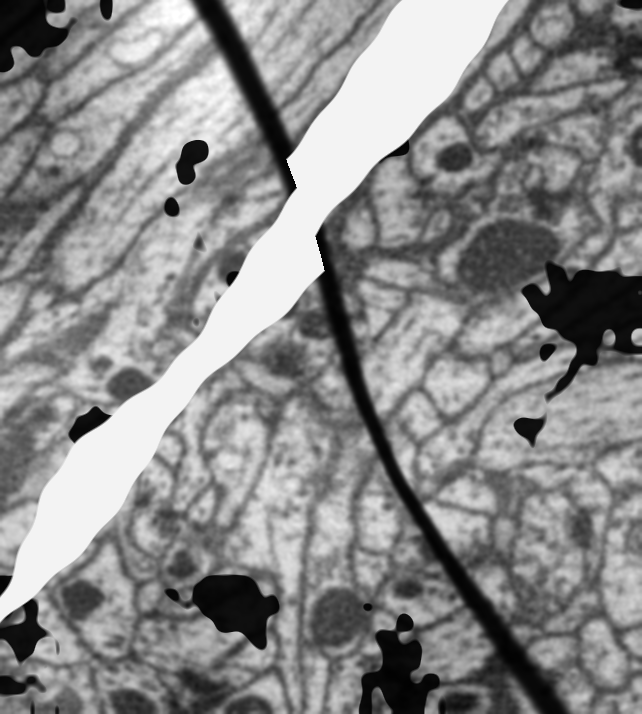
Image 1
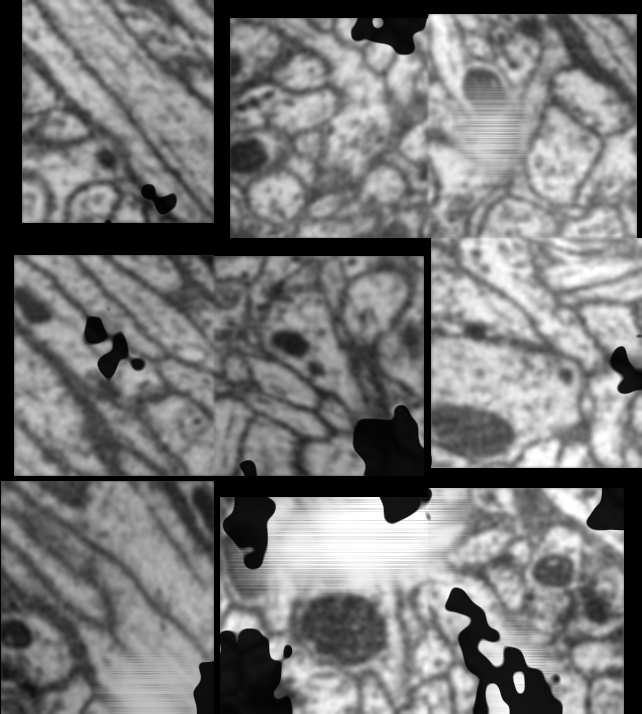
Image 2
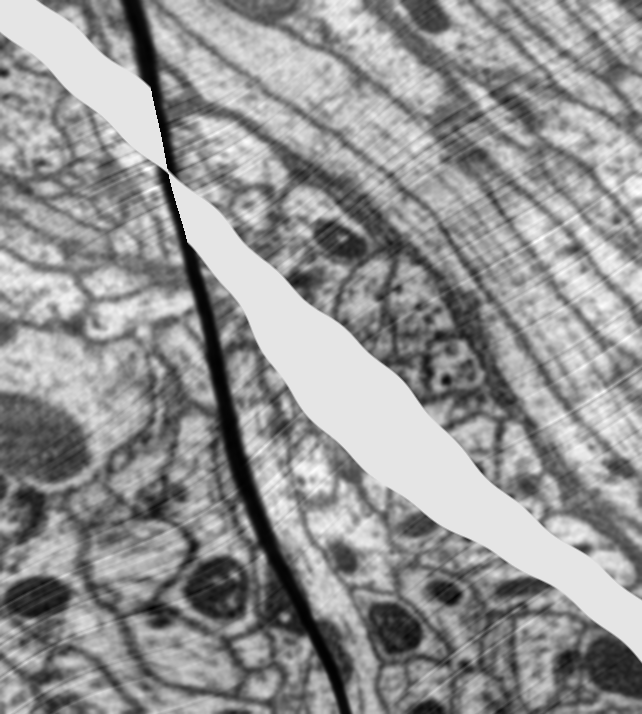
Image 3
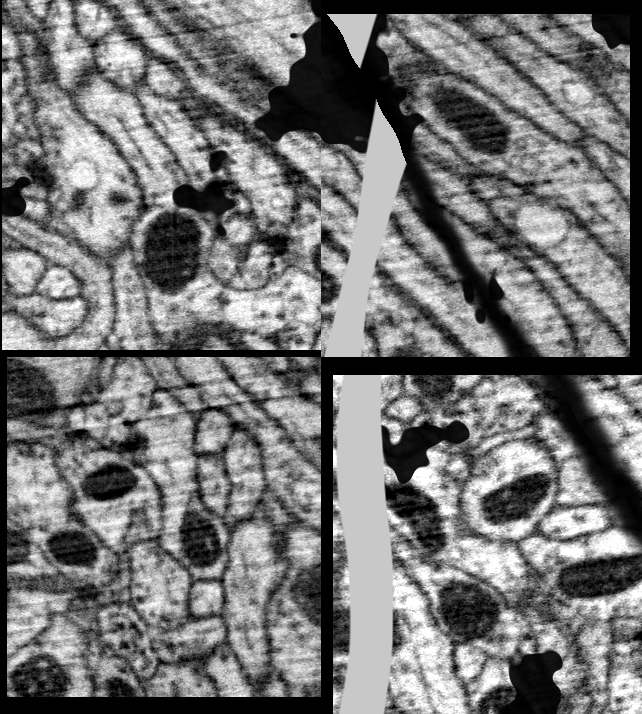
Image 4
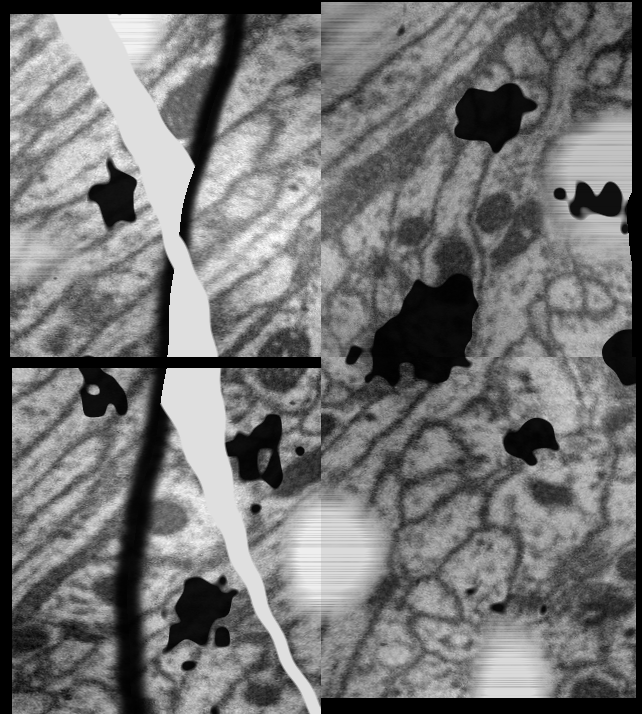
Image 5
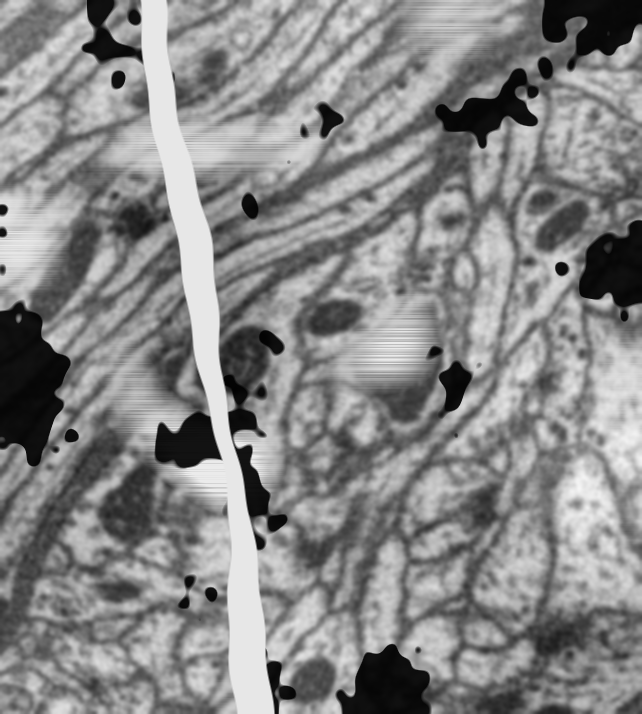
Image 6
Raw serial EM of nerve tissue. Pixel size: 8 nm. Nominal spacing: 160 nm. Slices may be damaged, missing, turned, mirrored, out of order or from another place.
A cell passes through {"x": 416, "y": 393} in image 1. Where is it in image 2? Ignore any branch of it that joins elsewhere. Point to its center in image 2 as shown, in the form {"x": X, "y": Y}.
{"x": 430, "y": 654}

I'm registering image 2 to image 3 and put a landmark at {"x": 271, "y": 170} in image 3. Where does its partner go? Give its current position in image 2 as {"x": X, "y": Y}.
{"x": 74, "y": 694}

